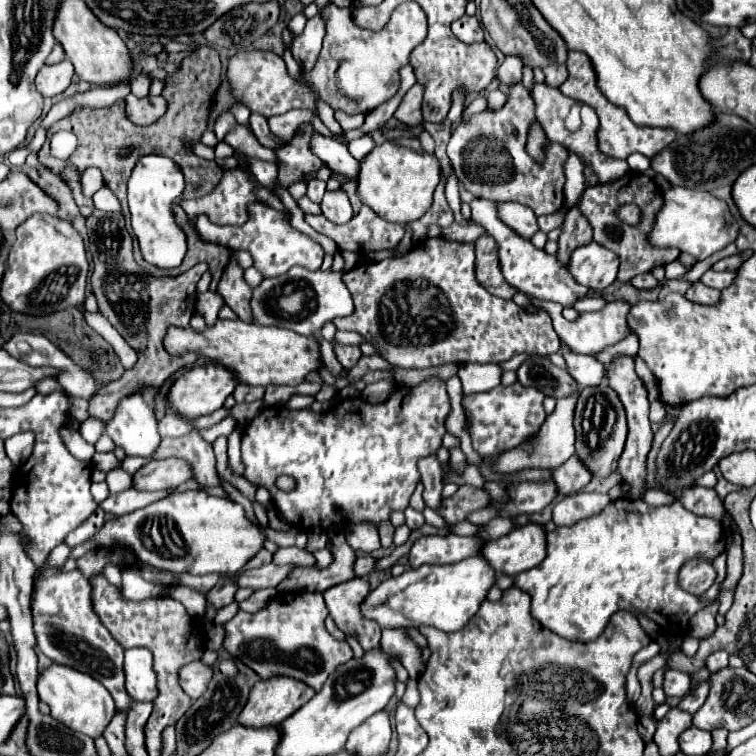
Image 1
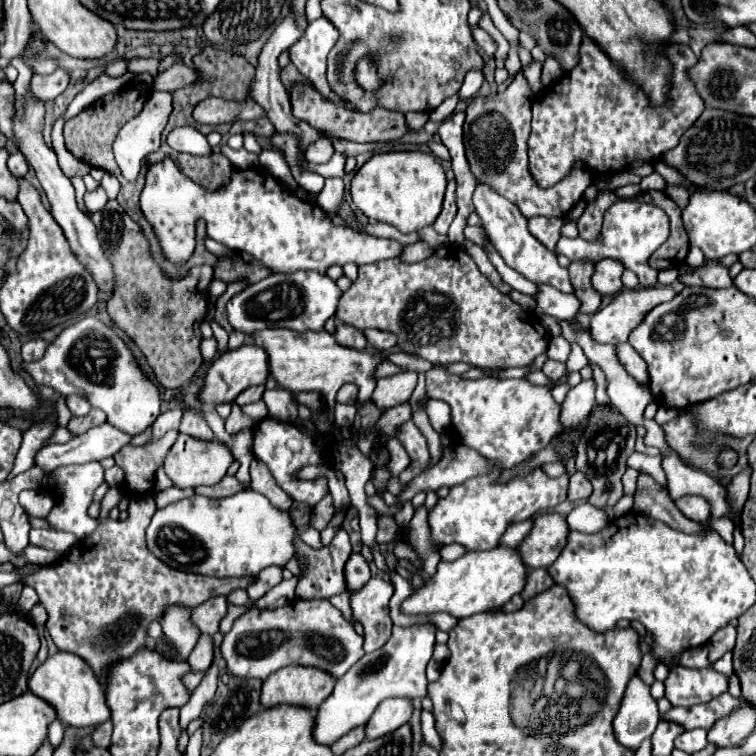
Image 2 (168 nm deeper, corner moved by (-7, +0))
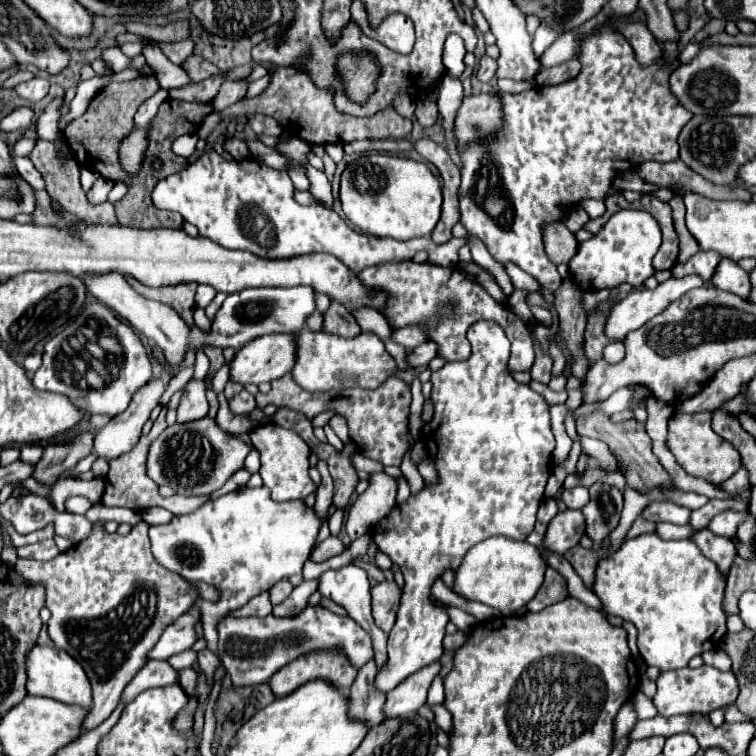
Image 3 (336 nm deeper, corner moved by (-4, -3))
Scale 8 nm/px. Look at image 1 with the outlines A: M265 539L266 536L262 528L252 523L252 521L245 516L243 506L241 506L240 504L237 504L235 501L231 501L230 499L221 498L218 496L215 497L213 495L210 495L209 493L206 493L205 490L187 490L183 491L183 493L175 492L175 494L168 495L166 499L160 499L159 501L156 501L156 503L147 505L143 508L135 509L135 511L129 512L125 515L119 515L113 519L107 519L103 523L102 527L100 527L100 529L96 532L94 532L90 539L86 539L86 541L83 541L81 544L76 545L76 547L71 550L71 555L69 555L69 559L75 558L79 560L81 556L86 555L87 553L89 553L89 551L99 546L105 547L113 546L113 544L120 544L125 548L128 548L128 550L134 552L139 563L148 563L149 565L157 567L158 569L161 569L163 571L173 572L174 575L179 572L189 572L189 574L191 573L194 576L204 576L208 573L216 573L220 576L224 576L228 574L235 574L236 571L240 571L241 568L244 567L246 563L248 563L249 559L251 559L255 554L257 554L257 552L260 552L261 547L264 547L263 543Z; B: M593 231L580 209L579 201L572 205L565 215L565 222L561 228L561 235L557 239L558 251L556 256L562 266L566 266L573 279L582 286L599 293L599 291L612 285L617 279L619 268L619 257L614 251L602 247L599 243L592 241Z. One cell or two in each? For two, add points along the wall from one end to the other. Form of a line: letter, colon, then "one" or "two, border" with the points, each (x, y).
A: one
B: two, border (591, 241), (579, 245), (568, 257), (566, 265)

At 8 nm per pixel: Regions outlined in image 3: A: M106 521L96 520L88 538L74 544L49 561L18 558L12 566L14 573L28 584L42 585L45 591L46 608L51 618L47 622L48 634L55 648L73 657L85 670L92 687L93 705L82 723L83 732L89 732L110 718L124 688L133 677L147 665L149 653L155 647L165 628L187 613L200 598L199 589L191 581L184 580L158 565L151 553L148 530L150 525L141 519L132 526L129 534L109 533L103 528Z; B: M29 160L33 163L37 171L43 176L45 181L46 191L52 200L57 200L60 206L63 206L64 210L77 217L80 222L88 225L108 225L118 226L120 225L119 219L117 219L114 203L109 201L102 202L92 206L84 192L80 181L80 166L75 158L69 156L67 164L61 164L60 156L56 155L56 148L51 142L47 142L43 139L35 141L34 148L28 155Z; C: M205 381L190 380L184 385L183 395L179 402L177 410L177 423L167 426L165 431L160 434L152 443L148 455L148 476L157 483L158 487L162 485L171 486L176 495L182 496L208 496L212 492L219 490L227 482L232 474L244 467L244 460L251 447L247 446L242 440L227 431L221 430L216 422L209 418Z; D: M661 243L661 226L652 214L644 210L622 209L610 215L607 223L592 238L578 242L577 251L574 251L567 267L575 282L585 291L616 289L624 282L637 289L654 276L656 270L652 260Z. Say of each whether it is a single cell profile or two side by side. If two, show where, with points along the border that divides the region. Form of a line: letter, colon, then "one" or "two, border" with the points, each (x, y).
A: one
B: one
C: two, border (207, 417), (202, 417), (195, 421), (177, 423)
D: one

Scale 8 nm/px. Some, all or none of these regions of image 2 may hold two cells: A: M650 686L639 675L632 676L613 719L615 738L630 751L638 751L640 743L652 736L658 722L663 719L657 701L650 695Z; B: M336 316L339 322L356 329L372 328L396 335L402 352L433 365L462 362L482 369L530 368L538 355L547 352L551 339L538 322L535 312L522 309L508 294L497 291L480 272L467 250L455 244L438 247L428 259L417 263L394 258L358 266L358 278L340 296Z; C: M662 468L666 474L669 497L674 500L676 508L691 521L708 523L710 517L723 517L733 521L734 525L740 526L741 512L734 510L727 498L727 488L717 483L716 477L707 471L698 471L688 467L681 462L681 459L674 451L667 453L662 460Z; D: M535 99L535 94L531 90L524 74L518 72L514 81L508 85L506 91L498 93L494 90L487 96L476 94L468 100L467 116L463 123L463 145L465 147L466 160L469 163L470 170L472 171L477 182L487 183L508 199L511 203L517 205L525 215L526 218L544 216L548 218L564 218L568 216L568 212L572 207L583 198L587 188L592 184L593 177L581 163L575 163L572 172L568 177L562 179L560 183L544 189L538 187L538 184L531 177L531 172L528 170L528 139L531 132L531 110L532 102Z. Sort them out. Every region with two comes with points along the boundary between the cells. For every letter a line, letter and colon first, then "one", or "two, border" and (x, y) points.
A: one
B: one
C: two, border (674, 500), (686, 494), (701, 495), (709, 505), (709, 514), (711, 516)
D: one

